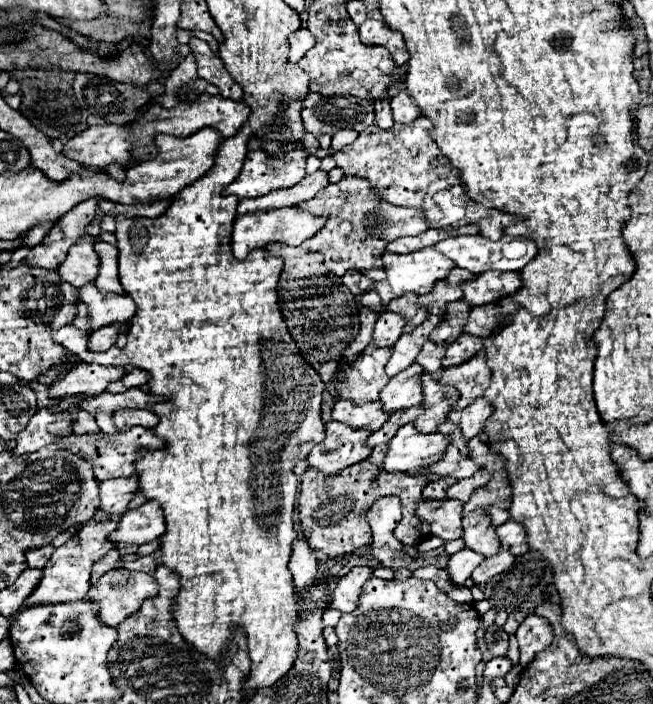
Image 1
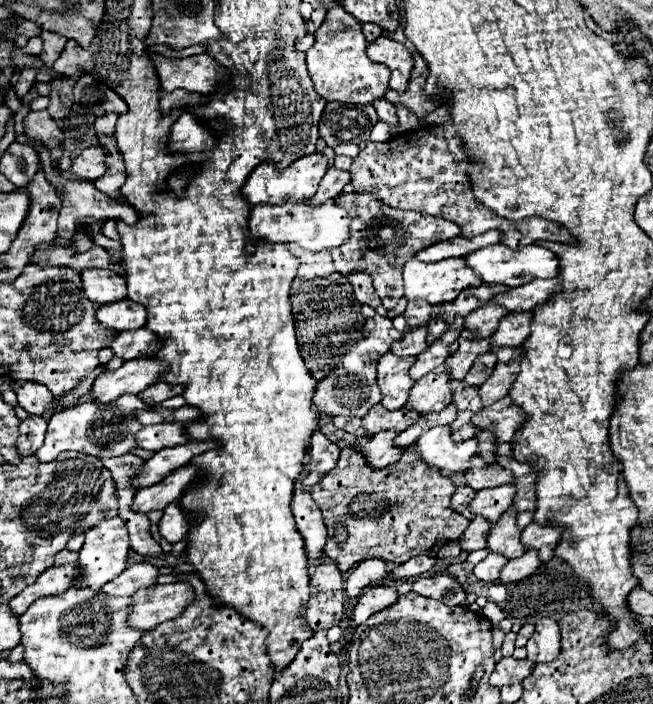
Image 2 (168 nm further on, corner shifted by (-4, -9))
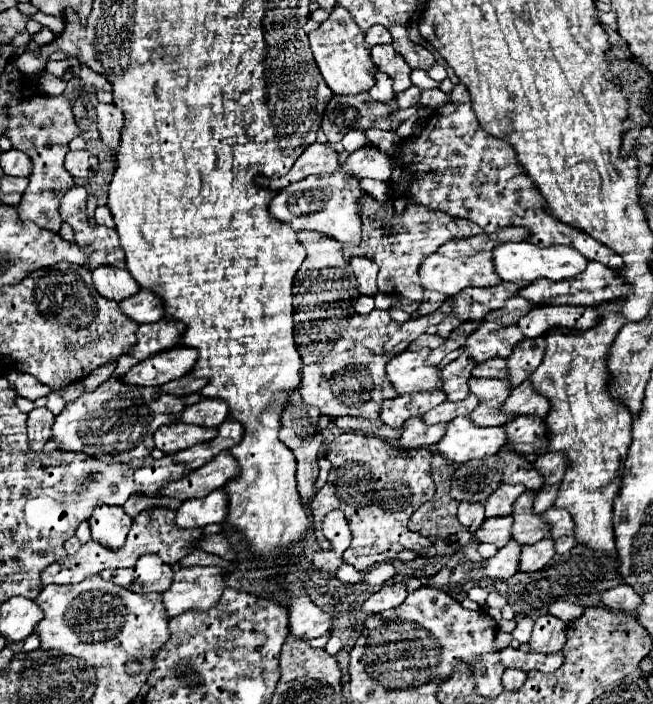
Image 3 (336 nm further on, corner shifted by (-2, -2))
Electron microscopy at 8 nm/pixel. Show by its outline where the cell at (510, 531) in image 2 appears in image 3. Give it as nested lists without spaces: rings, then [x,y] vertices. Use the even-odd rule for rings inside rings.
[[[525,491],[515,501],[513,539],[519,541],[521,545],[541,541],[551,531],[551,525],[547,525],[547,521],[541,515],[533,513],[533,497],[535,497],[535,491]]]

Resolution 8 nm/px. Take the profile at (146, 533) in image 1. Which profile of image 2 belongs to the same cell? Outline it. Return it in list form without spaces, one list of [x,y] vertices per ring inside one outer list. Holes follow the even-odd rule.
[[[171,502],[163,510],[163,518],[159,520],[157,526],[159,526],[161,538],[165,538],[169,544],[175,544],[185,538],[185,534],[189,530],[189,518],[185,512],[181,512],[177,502]]]

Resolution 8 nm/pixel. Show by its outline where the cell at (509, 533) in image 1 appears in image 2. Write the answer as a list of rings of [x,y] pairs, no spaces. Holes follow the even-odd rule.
[[[531,522],[527,528],[523,528],[521,532],[521,544],[525,548],[533,548],[539,552],[539,560],[547,562],[551,560],[551,548],[555,546],[555,542],[559,542],[561,532],[553,526],[539,526],[535,522]]]

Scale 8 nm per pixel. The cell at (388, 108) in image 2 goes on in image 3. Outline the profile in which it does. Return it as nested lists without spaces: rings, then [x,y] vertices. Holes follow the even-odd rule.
[[[377,71],[375,73],[375,85],[371,87],[371,97],[375,101],[391,101],[395,97],[395,91],[393,91],[393,79],[389,79],[387,73],[383,71]]]

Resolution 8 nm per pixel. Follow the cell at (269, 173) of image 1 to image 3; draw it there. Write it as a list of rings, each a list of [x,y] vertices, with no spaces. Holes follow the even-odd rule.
[[[313,143],[309,145],[303,155],[295,161],[295,165],[291,167],[291,171],[281,177],[281,179],[265,179],[265,177],[259,177],[259,185],[267,187],[267,189],[273,189],[273,191],[279,191],[295,181],[301,181],[305,179],[307,175],[321,175],[321,173],[333,173],[339,169],[339,155],[333,147],[329,145],[321,145],[321,143]]]

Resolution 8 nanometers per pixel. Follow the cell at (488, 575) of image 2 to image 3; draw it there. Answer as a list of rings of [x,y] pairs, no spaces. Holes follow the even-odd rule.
[[[511,541],[499,553],[485,563],[485,573],[493,581],[505,581],[513,577],[519,571],[519,555],[521,555],[521,545],[517,541]]]

